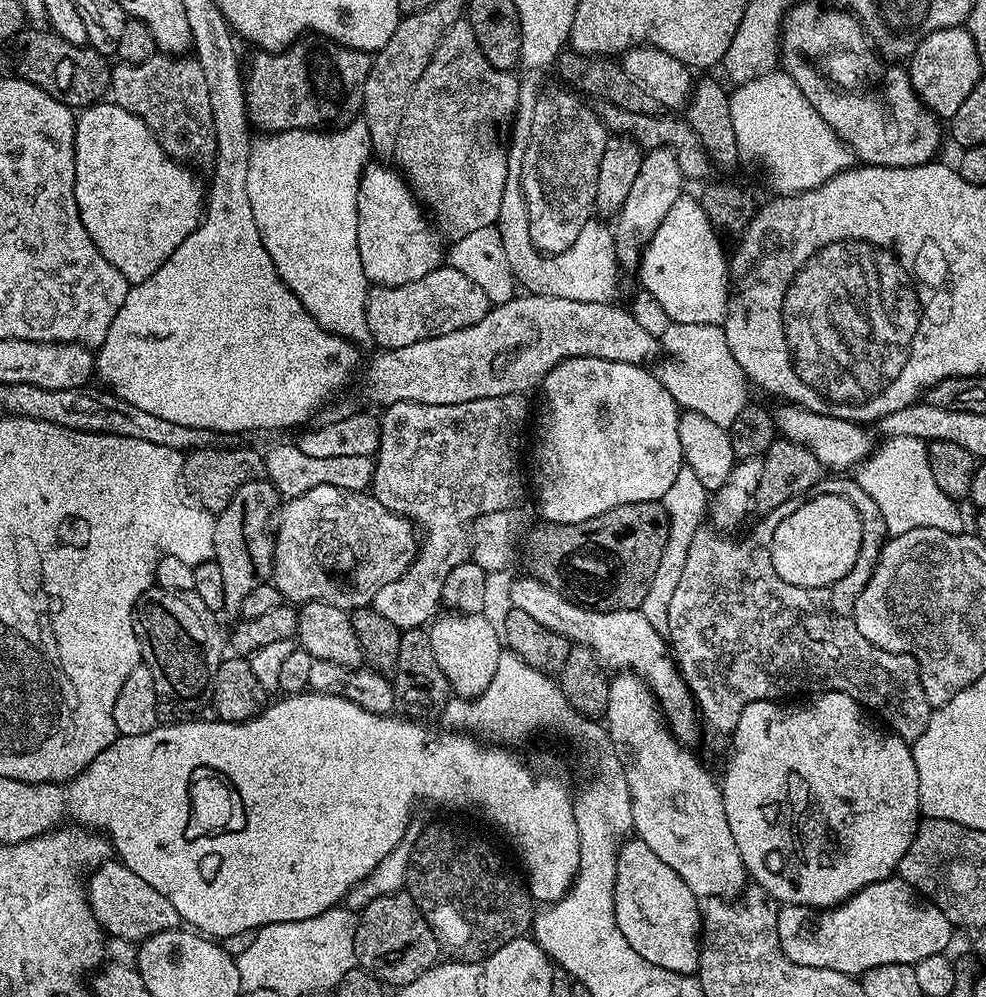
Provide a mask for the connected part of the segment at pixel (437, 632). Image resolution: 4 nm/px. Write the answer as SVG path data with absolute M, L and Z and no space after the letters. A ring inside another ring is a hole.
M484 614L437 615L427 629L434 658L448 679L448 687L457 697L481 696L498 670L498 658L502 651L502 636Z

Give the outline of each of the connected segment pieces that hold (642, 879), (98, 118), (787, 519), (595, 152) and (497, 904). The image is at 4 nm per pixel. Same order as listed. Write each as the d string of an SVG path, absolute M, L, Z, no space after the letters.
M628 838L619 845L614 856L614 910L616 925L626 942L645 962L657 970L671 972L677 977L692 976L700 970L700 933L702 931L702 908L698 897L692 893L686 882L676 880L674 870L638 838Z
M101 102L92 104L88 108L83 109L76 116L76 133L74 134L74 198L78 202L78 214L82 218L82 226L86 226L88 236L94 242L94 246L100 248L100 253L106 258L106 262L110 262L110 266L114 266L125 278L129 285L140 284L146 278L150 278L150 274L154 274L158 270L158 266L162 266L162 262L166 262L170 258L170 254L174 254L174 250L178 250L178 246L182 246L182 242L196 230L202 219L202 213L206 207L206 188L200 185L198 177L192 173L193 169L188 166L181 166L177 161L168 156L166 150L158 142L158 138L151 132L150 126L142 120L142 118L124 110L122 106L113 102Z
M833 492L819 495L800 502L805 504L798 505L793 512L785 511L782 522L771 529L772 565L778 578L790 582L790 586L830 586L846 578L846 574L854 570L854 562L861 560L864 522L859 507L850 503L848 497L836 496Z
M548 92L533 106L528 149L518 168L529 212L530 238L537 251L552 258L572 247L582 226L593 219L598 166L602 166L602 154L610 135L595 107L587 108L579 95L568 92Z
M432 824L420 837L416 840L416 845L411 845L410 855L408 857L408 874L406 877L406 891L408 895L414 898L414 902L420 907L420 913L426 918L428 925L434 930L436 941L445 953L448 952L453 961L471 962L473 960L485 960L490 954L494 954L494 950L498 950L502 946L506 946L506 942L511 940L519 940L525 935L524 932L533 927L534 924L534 901L526 887L525 881L519 875L515 876L510 869L504 865L504 860L483 840L480 836L471 836L468 832L463 832L460 828L451 828L448 824Z

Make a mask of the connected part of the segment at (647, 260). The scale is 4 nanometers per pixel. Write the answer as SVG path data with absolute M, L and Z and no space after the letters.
M683 194L676 200L643 249L638 265L643 291L649 292L675 324L723 325L728 316L730 266L703 205Z

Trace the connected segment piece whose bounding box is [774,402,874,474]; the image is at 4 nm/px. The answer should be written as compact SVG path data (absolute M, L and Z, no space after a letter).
M787 402L775 409L776 431L785 440L792 440L795 444L806 446L814 458L825 468L833 468L833 473L840 474L843 468L855 469L864 463L874 451L872 436L867 432L863 423L855 420L843 420L826 414L811 412L805 408L798 408Z

